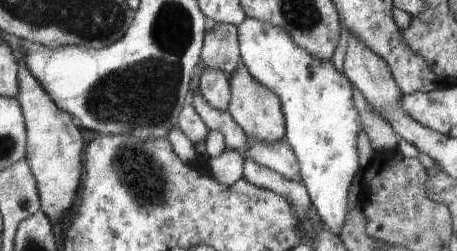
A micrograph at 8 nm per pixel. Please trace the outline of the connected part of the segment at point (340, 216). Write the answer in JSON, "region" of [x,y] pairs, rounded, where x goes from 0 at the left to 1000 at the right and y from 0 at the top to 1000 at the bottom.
{"region":[[[538,68],[519,108],[523,219],[538,279],[565,331],[586,347],[611,390],[624,486],[624,550],[656,665],[661,733],[670,745],[698,873],[742,936],[764,841],[764,757],[775,697],[792,673],[783,653],[781,542],[790,470],[772,410],[770,331],[735,283],[729,251],[705,247],[652,191],[637,151],[597,96]]]}

